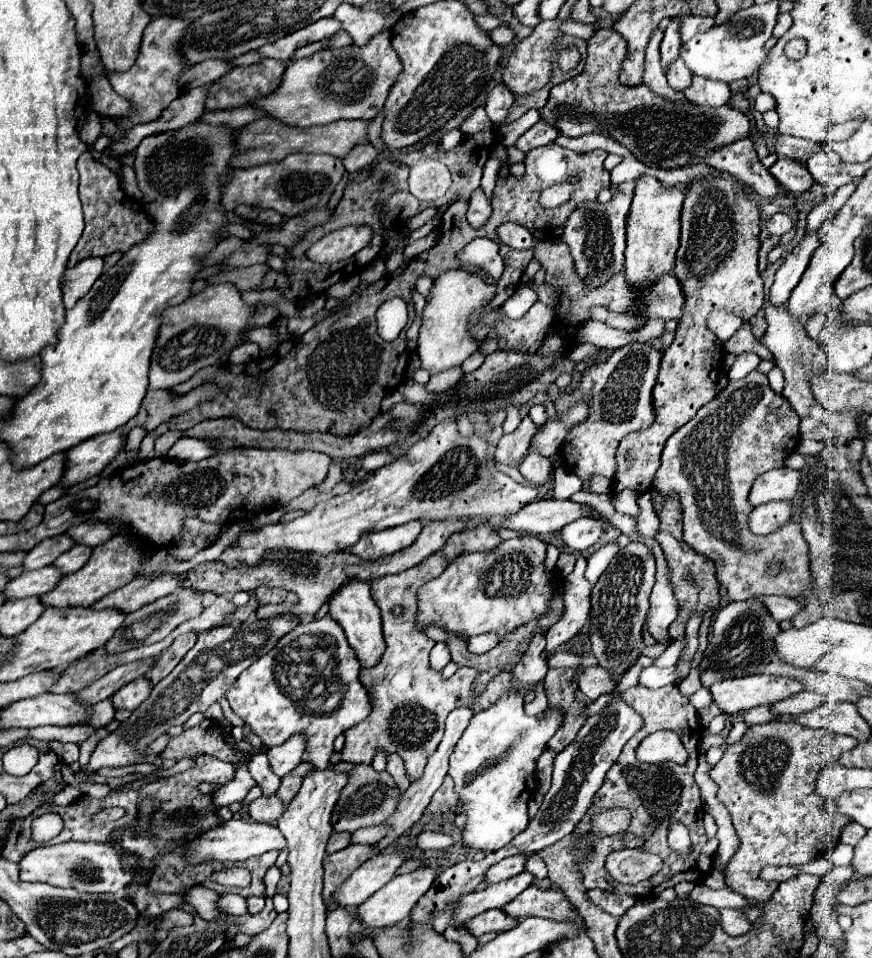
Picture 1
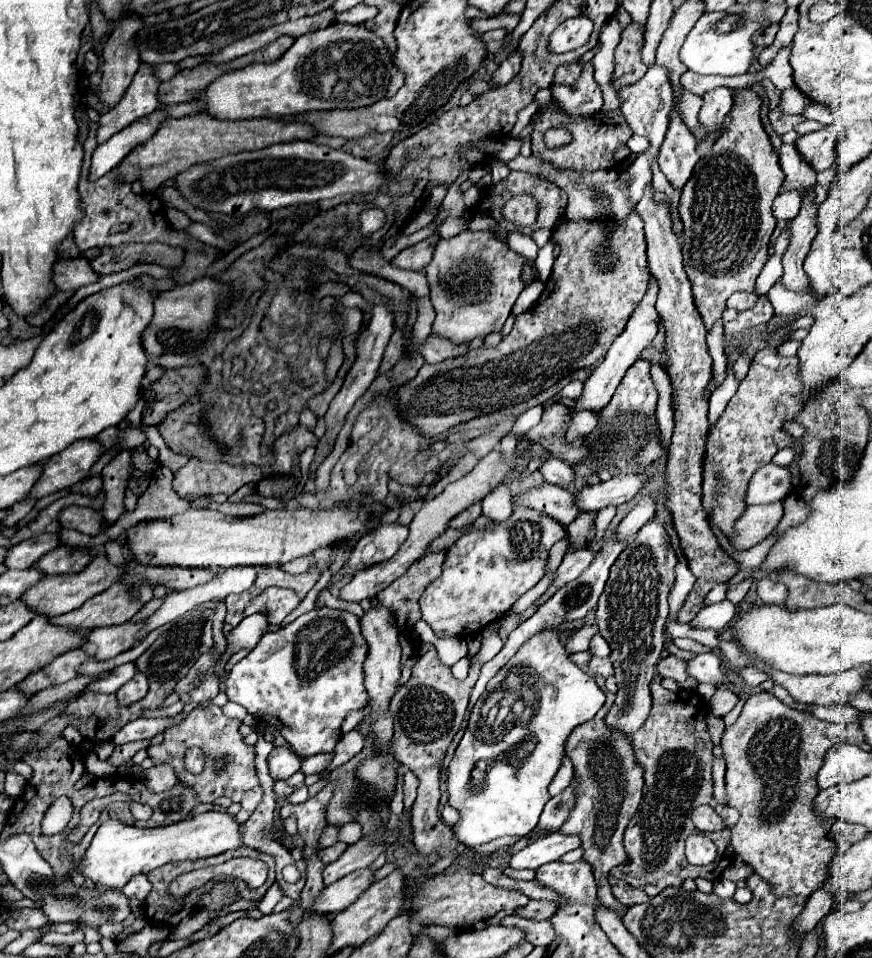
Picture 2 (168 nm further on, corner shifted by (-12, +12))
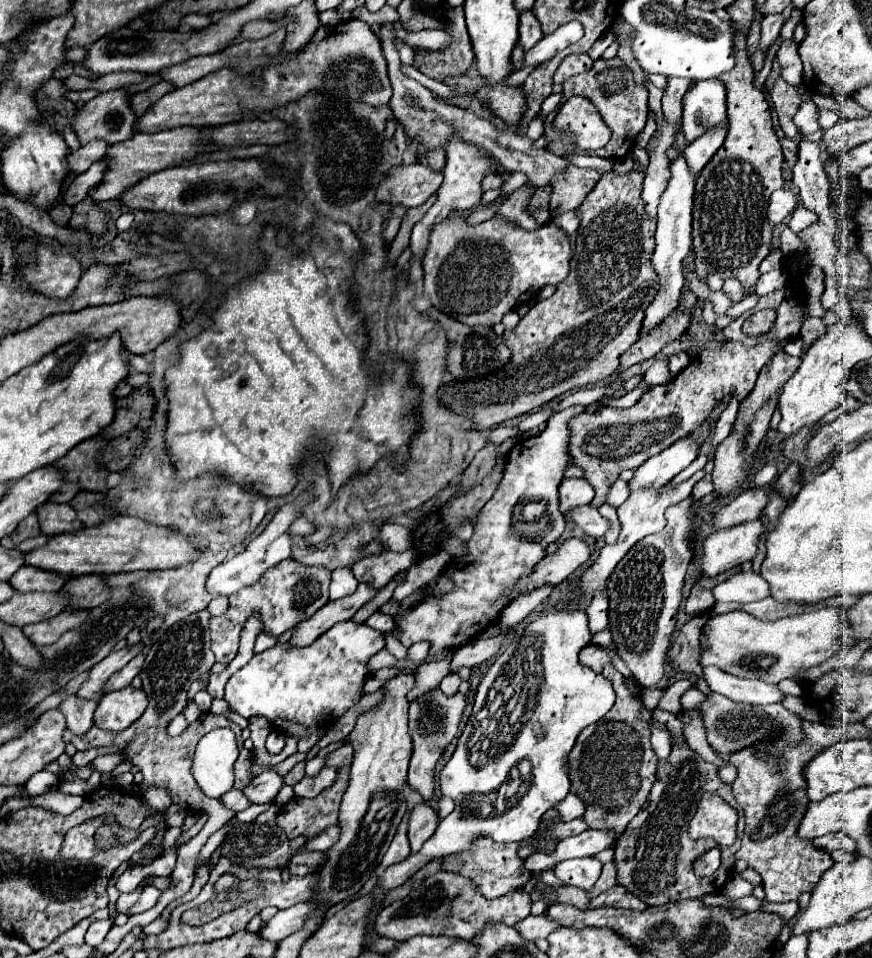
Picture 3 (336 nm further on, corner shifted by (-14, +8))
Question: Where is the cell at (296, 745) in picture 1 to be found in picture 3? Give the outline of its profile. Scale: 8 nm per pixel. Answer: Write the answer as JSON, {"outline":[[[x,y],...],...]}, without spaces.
{"outline":[[[264,770],[260,776],[256,776],[244,790],[246,798],[254,804],[262,804],[262,802],[270,802],[280,788],[284,786],[284,776],[274,772],[274,770]]]}

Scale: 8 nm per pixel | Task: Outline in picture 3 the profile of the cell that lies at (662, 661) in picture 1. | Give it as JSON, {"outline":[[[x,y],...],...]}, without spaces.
{"outline":[[[740,572],[718,584],[714,590],[716,602],[758,602],[770,596],[768,582],[756,572]]]}

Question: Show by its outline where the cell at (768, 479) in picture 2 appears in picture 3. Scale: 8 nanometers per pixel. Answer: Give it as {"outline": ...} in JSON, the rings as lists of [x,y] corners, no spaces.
{"outline":[[[768,488],[742,490],[730,504],[724,504],[712,516],[712,526],[714,526],[714,530],[720,530],[720,528],[728,528],[728,526],[746,522],[746,520],[760,518],[760,514],[768,502],[770,502]]]}

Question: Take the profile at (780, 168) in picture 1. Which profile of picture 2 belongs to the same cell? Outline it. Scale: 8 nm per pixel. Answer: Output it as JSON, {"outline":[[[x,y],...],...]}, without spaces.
{"outline":[[[830,124],[818,132],[810,132],[796,140],[796,146],[804,160],[812,164],[816,172],[822,172],[836,162],[836,144],[842,136],[842,126]]]}

